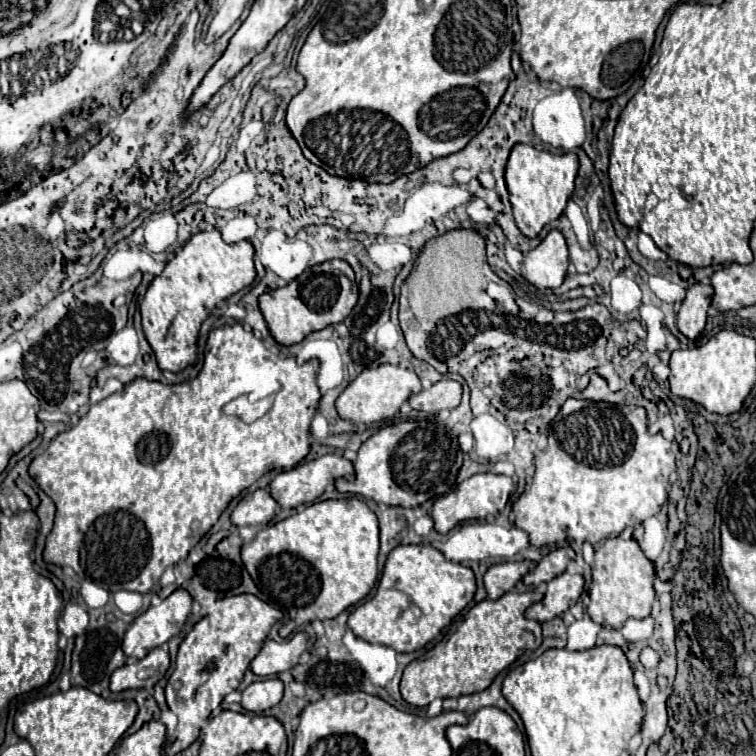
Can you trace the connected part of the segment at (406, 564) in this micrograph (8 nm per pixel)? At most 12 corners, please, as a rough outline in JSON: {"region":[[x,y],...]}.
{"region":[[397,546],[349,614],[367,642],[415,652],[473,600],[433,546]]}

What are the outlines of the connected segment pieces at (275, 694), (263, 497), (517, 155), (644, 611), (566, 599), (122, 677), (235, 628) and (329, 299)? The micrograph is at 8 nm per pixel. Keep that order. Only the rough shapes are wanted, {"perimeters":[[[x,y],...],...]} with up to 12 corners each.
{"perimeters":[[[279,678],[253,682],[243,690],[241,706],[263,712],[283,698]],[[259,488],[241,498],[231,514],[235,526],[265,526],[277,502]],[[513,146],[505,170],[515,224],[535,238],[563,214],[579,160]],[[639,544],[595,550],[589,616],[621,628],[651,614],[655,568]],[[565,572],[547,584],[525,616],[561,616],[583,592],[583,576]],[[153,648],[143,660],[111,674],[111,690],[153,686],[169,670],[169,652]],[[219,600],[179,646],[167,754],[199,738],[283,614]],[[345,260],[261,294],[283,346],[345,320],[359,286]]]}

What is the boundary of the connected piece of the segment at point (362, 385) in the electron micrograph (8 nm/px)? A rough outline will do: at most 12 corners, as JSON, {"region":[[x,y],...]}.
{"region":[[401,366],[363,370],[337,398],[353,424],[393,418],[421,392]]}

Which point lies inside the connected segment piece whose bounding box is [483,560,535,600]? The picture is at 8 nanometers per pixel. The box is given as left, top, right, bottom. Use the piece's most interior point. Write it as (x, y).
(500, 578)

